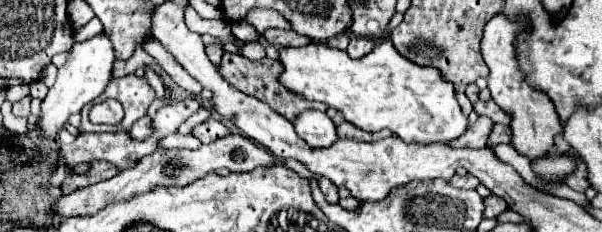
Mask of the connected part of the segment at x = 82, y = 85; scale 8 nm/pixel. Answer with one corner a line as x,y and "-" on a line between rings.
106,34
94,36
86,42
76,42
72,46
72,54
68,62
58,68
58,78
41,103
37,130
42,134
42,140
54,140
60,134
60,130
66,128
68,118
72,114
78,114
82,106
94,102
104,92
106,84
110,82
112,62
114,62
114,50

